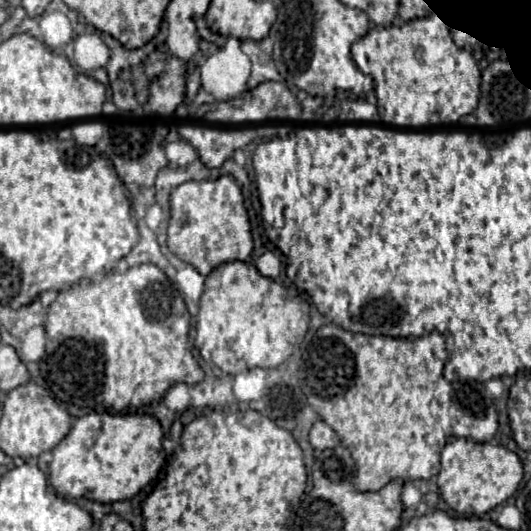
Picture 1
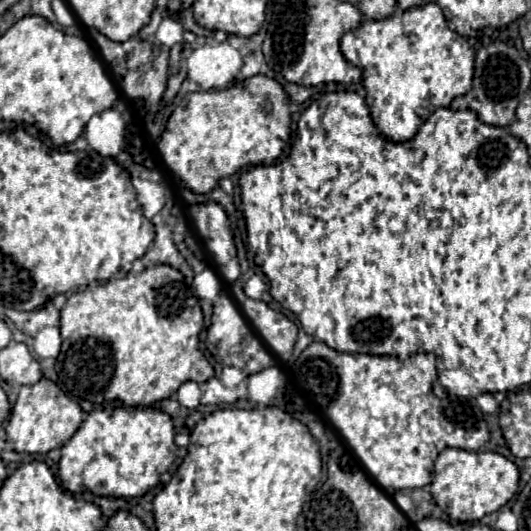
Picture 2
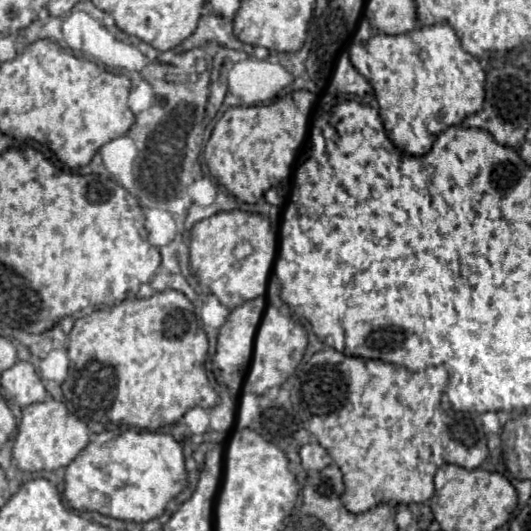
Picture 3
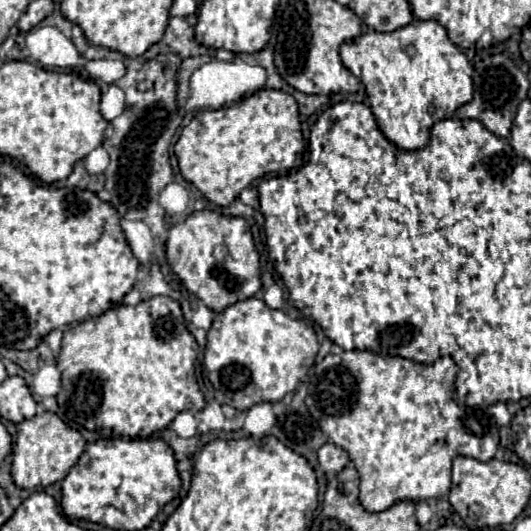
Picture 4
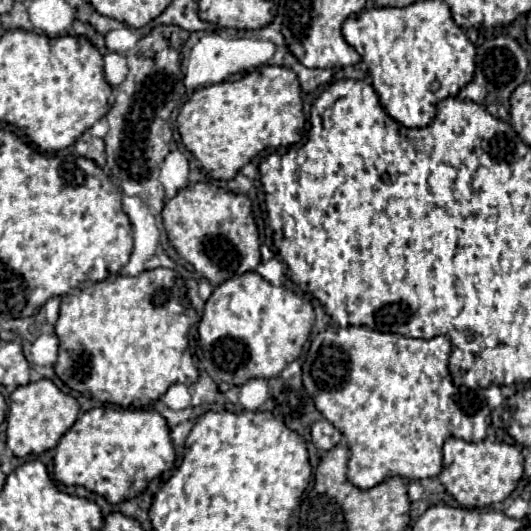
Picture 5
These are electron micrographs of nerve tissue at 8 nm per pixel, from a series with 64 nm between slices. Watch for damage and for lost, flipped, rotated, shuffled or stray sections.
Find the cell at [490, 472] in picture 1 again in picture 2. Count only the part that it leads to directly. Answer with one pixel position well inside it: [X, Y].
[469, 484]

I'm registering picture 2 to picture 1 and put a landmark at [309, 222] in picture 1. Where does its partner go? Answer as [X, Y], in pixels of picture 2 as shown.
[294, 249]

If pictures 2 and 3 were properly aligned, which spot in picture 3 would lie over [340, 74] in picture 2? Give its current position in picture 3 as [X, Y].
[352, 87]

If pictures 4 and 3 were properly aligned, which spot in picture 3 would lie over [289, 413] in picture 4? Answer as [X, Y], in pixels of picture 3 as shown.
[274, 407]

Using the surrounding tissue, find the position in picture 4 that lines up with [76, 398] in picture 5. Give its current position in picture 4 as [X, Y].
[83, 427]

